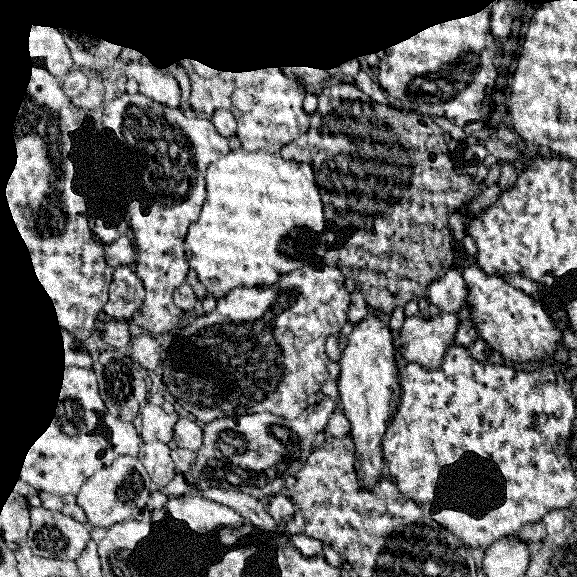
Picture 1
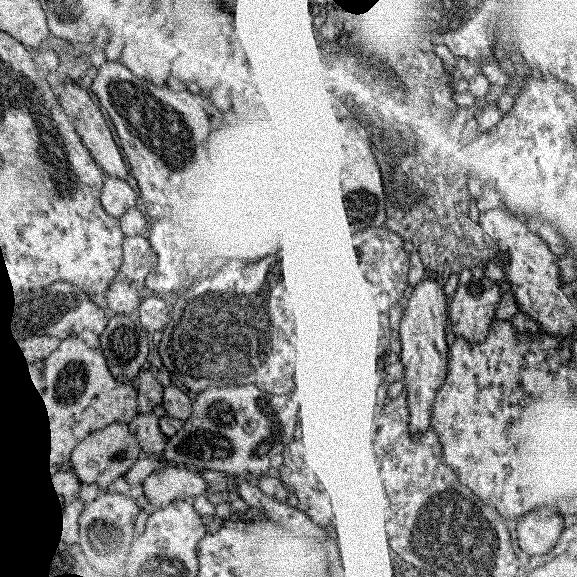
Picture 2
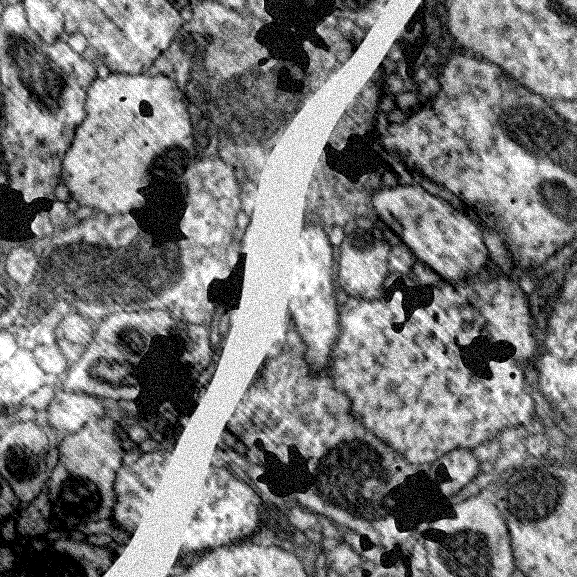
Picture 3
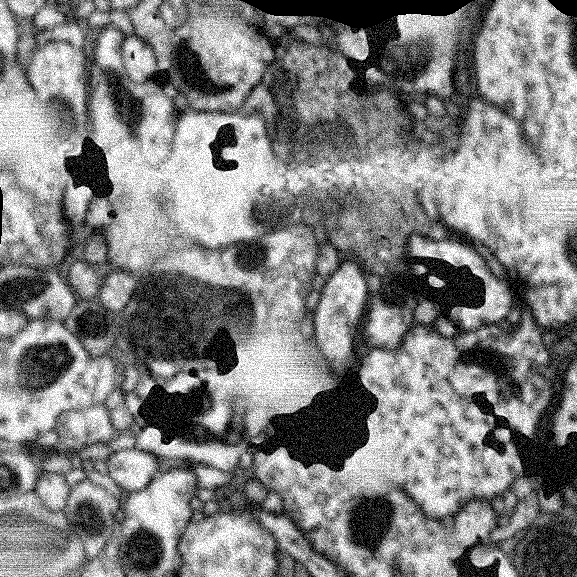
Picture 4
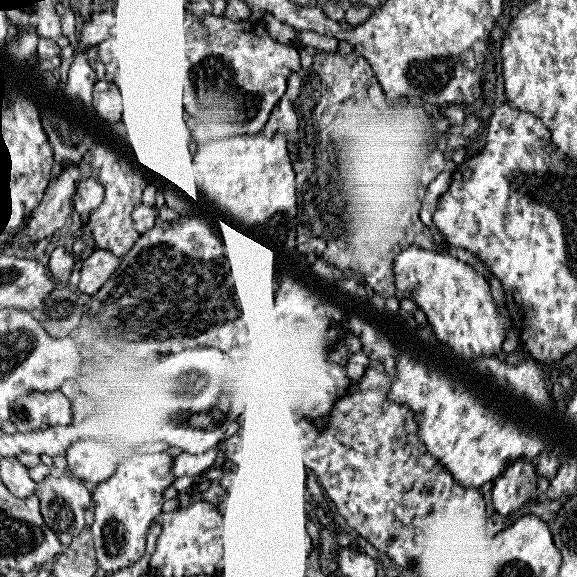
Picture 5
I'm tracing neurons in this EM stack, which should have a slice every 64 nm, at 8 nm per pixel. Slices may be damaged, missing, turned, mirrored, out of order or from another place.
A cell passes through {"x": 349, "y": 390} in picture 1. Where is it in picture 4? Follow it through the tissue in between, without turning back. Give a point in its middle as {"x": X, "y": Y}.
{"x": 343, "y": 298}

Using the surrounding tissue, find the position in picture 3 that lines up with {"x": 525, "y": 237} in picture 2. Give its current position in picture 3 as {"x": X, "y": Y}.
{"x": 451, "y": 214}

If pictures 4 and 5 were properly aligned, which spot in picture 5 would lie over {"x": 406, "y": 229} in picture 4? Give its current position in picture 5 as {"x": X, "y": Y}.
{"x": 406, "y": 248}

